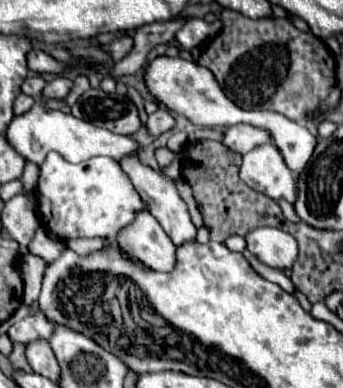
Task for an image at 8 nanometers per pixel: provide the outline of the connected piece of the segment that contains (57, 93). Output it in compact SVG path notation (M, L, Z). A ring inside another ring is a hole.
M61 76L61 78L51 80L51 82L45 86L43 96L45 96L45 98L65 98L71 88L73 88L73 80Z

